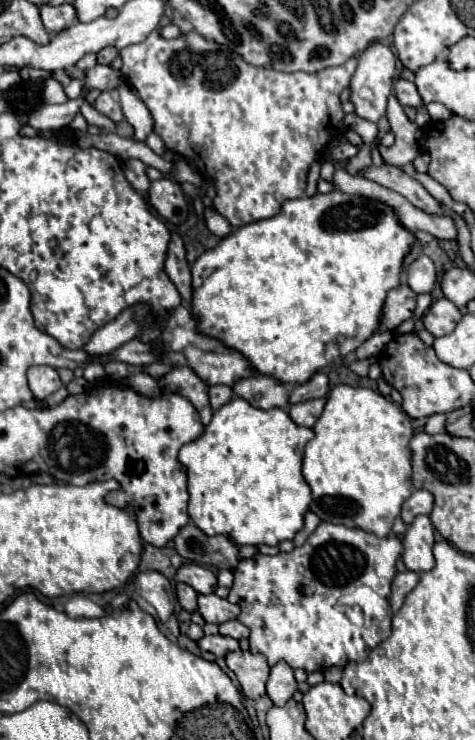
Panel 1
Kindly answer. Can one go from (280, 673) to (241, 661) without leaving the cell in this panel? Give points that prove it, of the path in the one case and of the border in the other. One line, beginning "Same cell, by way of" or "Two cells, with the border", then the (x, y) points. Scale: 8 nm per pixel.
Two cells, with the border (266, 695), (266, 683), (269, 679), (270, 667)

